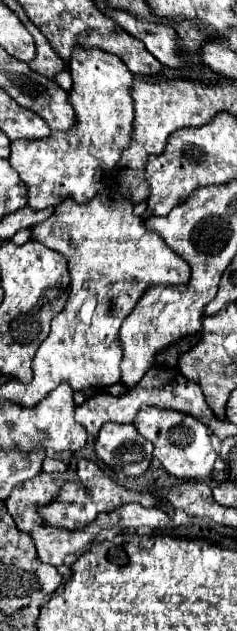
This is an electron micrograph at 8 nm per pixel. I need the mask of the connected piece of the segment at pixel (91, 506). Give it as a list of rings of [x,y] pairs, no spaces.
[[[79,460],[77,472],[79,472],[79,478],[81,478],[81,482],[83,482],[83,486],[87,490],[83,490],[83,488],[79,488],[75,484],[65,484],[59,498],[53,504],[49,504],[47,508],[39,510],[39,514],[43,516],[43,520],[49,526],[61,526],[61,528],[67,528],[67,530],[75,530],[75,528],[83,528],[89,522],[93,522],[99,512],[109,512],[109,510],[113,510],[113,508],[117,508],[121,504],[129,504],[129,502],[137,502],[137,504],[143,504],[143,506],[155,506],[157,504],[157,498],[149,490],[145,490],[145,492],[125,490],[123,486],[109,480],[99,470],[99,466],[95,462],[91,462],[91,460]]]

